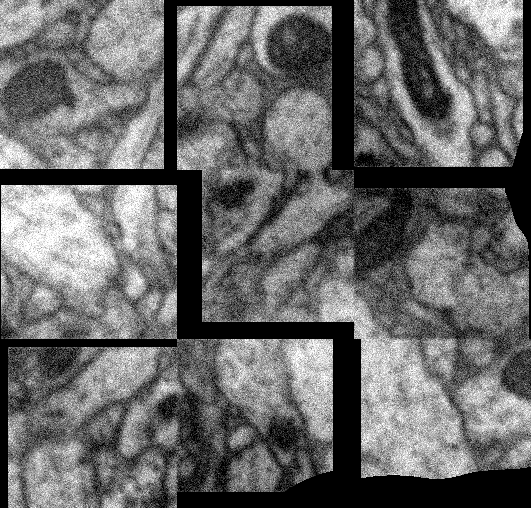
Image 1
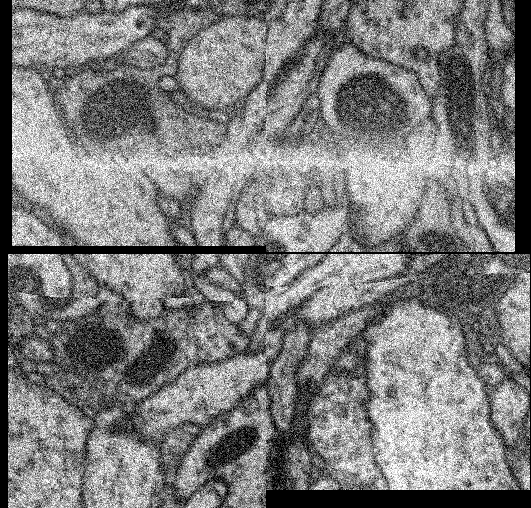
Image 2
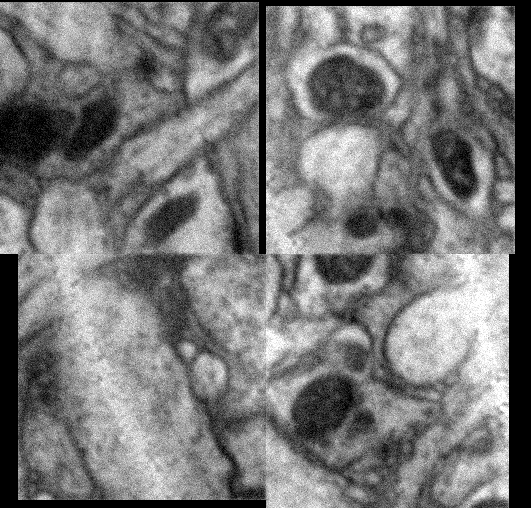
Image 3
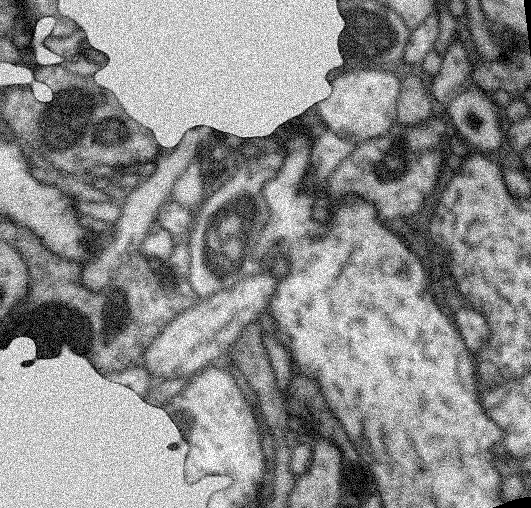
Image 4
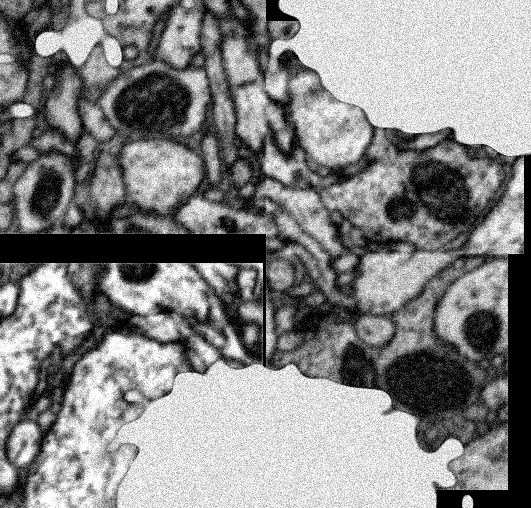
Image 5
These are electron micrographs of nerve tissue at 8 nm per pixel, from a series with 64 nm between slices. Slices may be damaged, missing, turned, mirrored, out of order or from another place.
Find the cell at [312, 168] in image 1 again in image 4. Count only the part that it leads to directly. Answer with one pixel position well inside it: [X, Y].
[361, 105]

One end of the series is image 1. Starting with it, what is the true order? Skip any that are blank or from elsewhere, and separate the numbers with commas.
1, 2, 3, 5, 4

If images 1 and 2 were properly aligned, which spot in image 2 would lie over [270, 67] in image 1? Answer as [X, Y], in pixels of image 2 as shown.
[333, 122]

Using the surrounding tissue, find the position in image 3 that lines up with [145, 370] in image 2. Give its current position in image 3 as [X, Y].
[79, 150]

